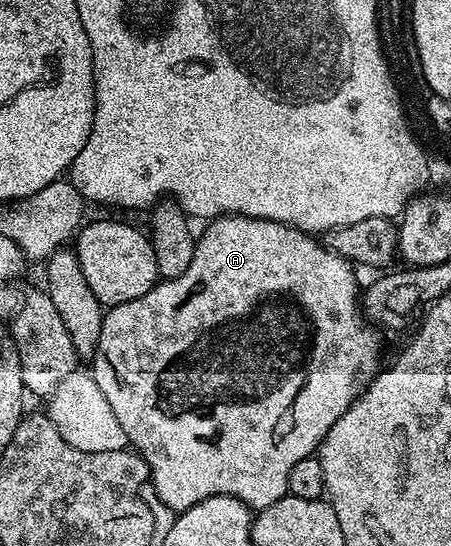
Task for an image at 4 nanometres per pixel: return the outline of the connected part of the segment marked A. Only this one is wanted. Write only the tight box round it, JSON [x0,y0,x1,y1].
[93,214,383,512]

